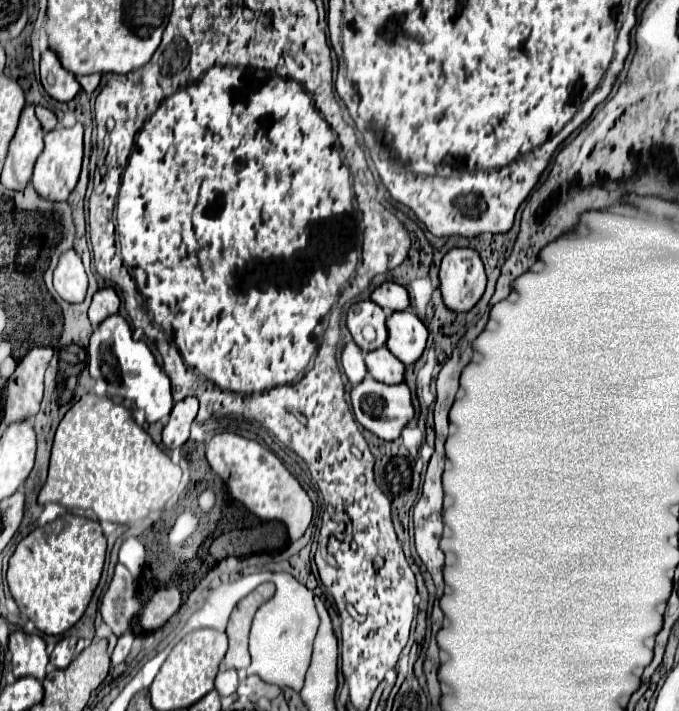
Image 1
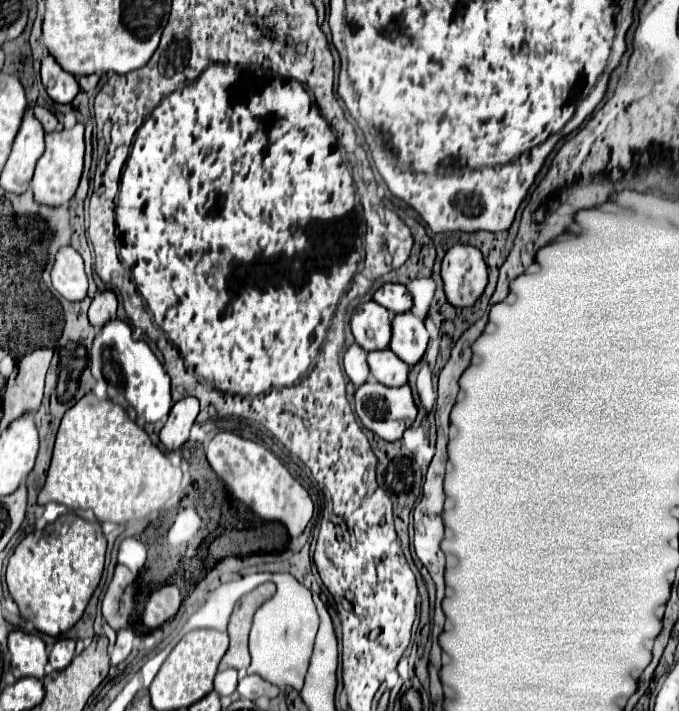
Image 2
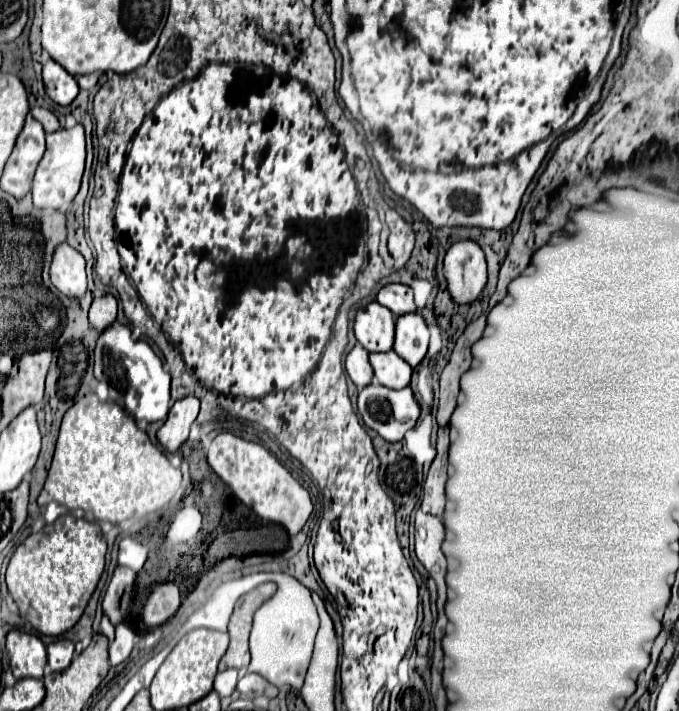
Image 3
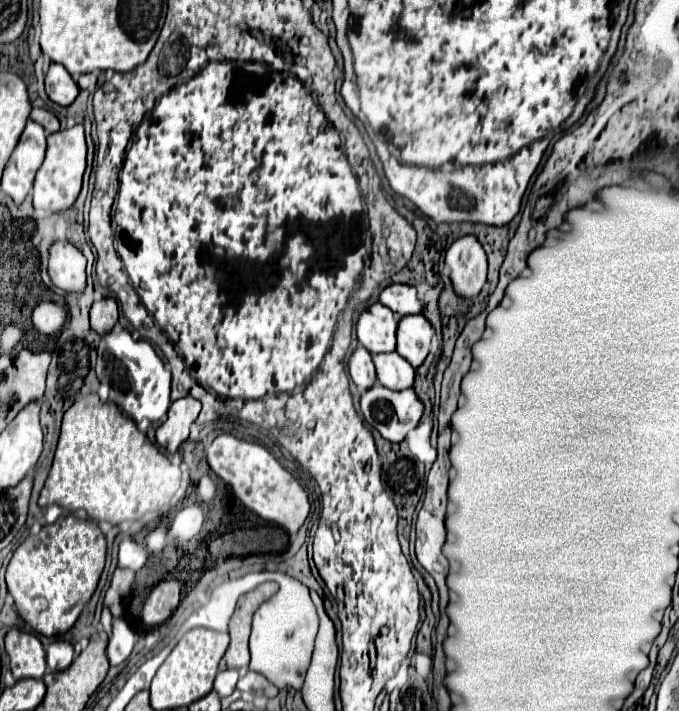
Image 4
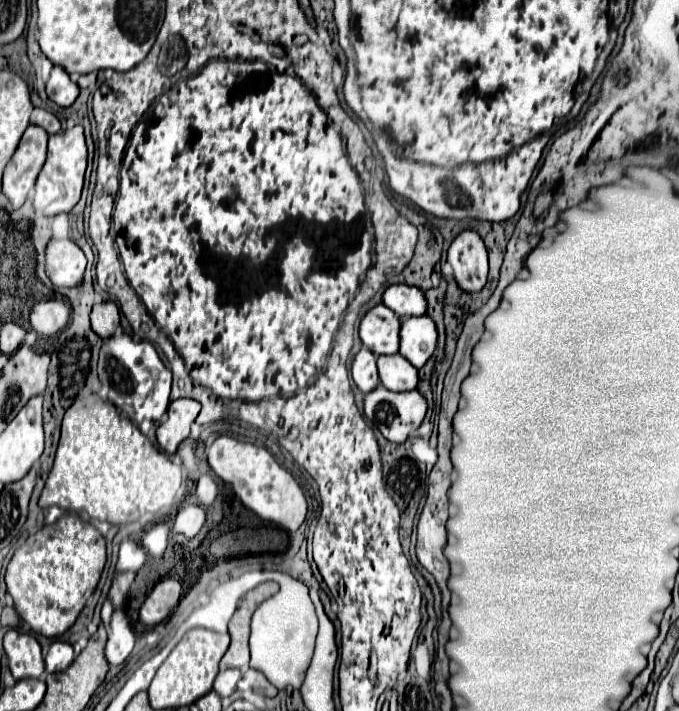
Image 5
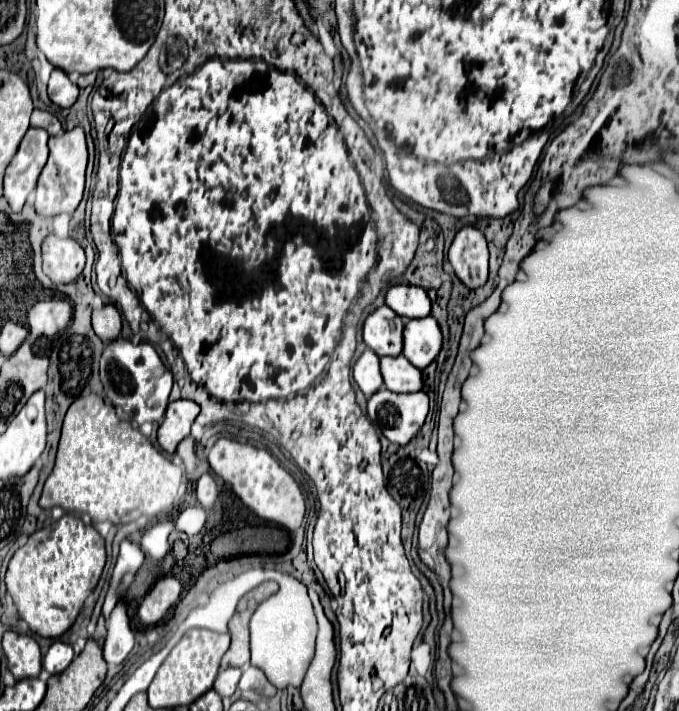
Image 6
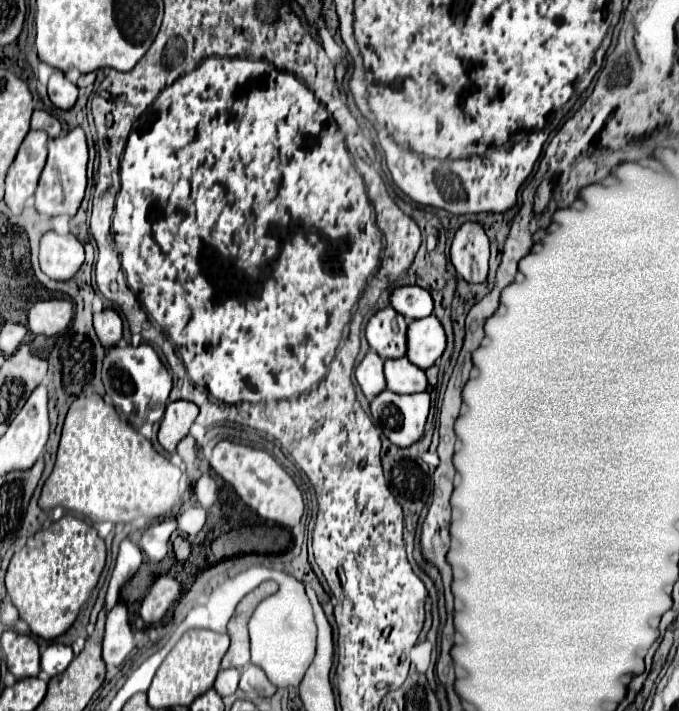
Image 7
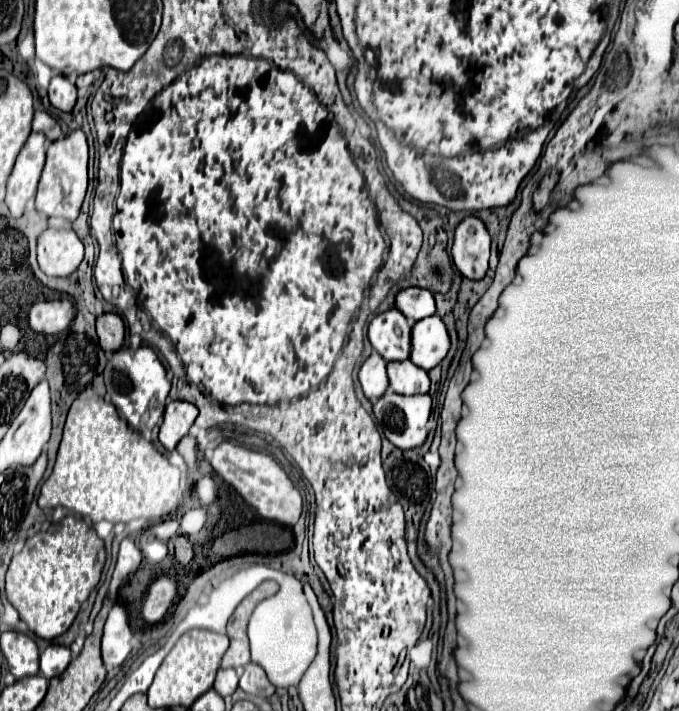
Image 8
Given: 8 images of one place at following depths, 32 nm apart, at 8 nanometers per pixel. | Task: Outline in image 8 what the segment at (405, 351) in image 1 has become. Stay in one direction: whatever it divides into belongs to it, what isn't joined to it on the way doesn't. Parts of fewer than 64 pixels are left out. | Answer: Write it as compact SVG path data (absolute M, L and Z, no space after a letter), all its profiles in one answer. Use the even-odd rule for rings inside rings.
M428 316L412 324L410 360L416 366L424 370L434 368L436 364L442 362L448 348L450 348L450 338L444 322L438 316Z

